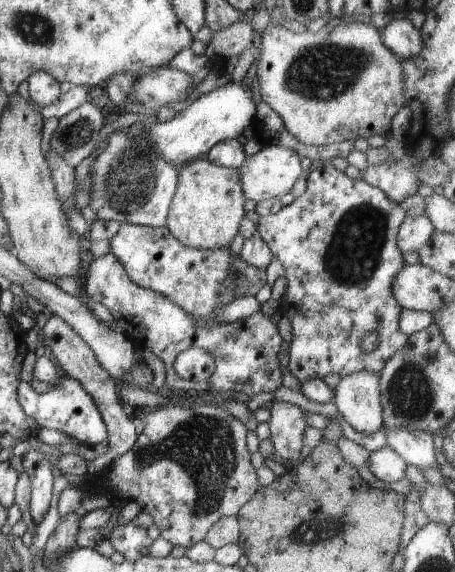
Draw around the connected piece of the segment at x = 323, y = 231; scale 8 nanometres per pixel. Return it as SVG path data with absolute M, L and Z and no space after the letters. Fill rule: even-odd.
M329 163L314 166L312 171L307 173L306 177L303 177L303 183L306 184L306 188L302 193L297 193L291 204L282 207L276 214L260 216L256 225L256 230L260 233L262 240L269 246L273 255L280 259L280 262L285 268L284 277L287 280L287 289L284 296L282 296L282 302L288 302L288 306L286 306L284 311L288 315L288 318L290 318L292 333L287 367L294 375L294 378L297 378L301 384L309 381L309 378L323 379L330 372L339 374L340 377L360 372L361 370L379 373L389 359L392 358L393 354L407 344L407 338L409 337L400 330L398 325L399 314L402 312L402 308L394 298L391 287L393 278L397 275L397 272L406 265L402 258L402 252L396 242L400 223L405 219L406 214L397 202L389 199L384 194L383 190L368 184L366 181L349 178L345 172L335 169ZM369 332L377 332L380 339L376 350L372 352L363 351L361 347L362 337Z

